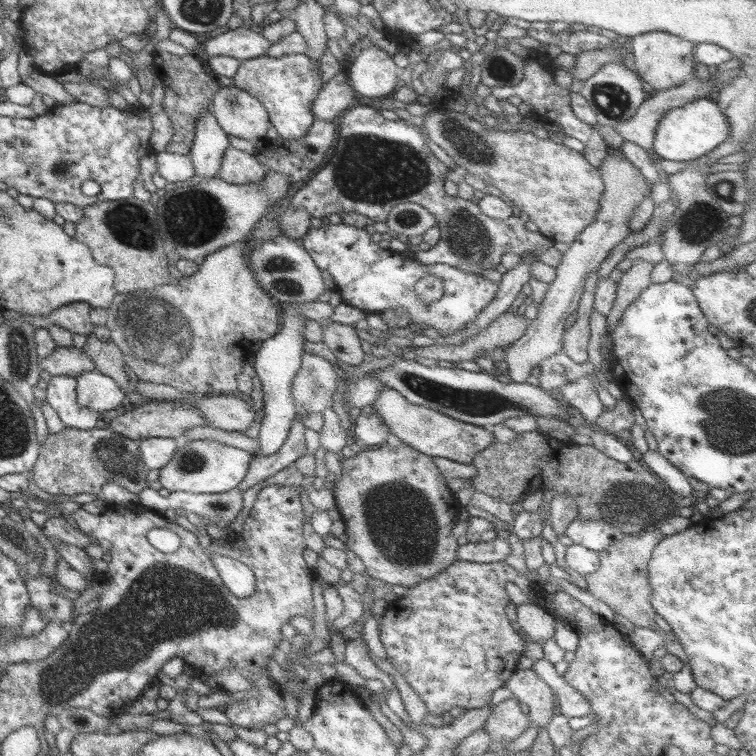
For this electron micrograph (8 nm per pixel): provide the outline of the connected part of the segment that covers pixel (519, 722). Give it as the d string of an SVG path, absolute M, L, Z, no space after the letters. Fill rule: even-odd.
M514 697L498 703L483 728L487 730L493 747L504 747L531 726L529 715L522 713L520 702Z

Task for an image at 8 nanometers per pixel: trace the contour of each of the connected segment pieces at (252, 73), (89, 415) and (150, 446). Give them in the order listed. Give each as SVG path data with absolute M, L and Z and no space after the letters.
M290 54L280 58L260 56L242 61L233 76L236 88L255 96L266 109L270 124L286 140L301 139L315 121L313 100L323 87L320 65L305 54Z
M51 376L50 381L46 383L45 402L56 411L66 428L92 430L101 419L96 411L78 406L76 383L75 377Z
M148 438L138 441L140 462L148 470L162 469L176 455L176 448L184 446L183 439Z

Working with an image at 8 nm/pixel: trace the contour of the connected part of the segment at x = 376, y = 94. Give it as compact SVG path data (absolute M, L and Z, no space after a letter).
M378 47L366 50L356 49L345 66L350 86L357 96L364 98L383 98L394 94L401 75L393 56Z

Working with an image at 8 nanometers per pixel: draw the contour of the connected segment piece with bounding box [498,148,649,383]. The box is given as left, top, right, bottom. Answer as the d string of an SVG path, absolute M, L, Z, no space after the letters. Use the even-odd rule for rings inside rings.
M609 148L608 154L597 168L603 182L604 194L600 198L600 209L590 225L585 226L568 250L562 253L560 262L555 266L554 280L548 285L548 291L538 307L536 318L530 320L527 329L518 340L506 347L503 360L498 363L499 376L507 382L526 383L530 371L544 359L554 356L563 348L563 336L566 330L566 318L577 312L585 282L593 272L597 272L602 261L630 233L629 222L634 212L649 195L646 179L622 152Z

